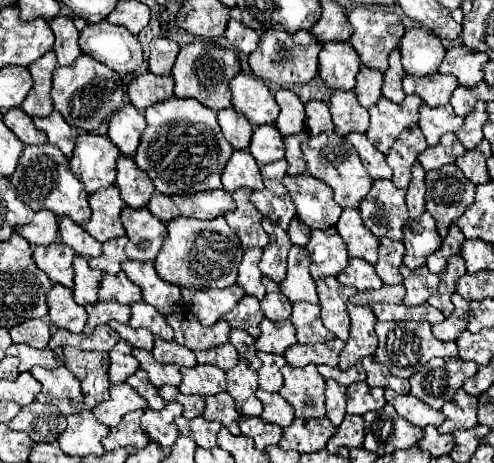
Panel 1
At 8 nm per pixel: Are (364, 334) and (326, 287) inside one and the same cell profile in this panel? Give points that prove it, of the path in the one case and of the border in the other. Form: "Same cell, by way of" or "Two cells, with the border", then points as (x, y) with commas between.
Two cells, with the border (345, 342), (348, 340), (350, 334), (350, 316), (346, 309), (346, 305), (348, 304), (348, 301), (350, 301)

